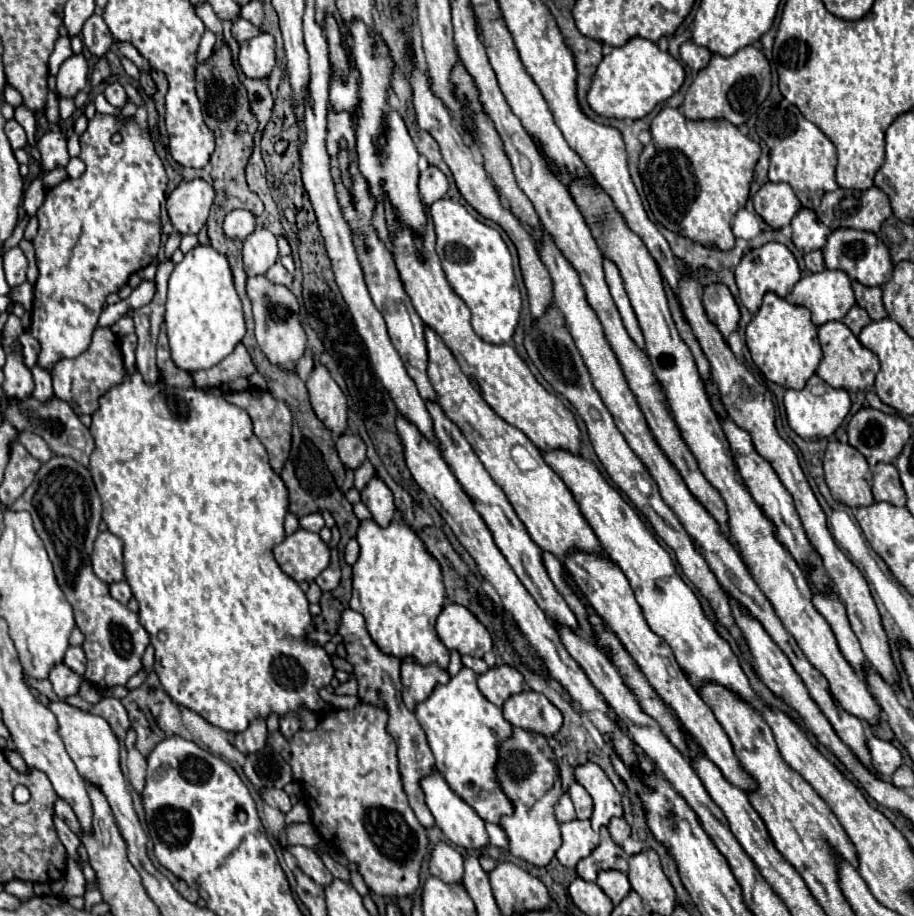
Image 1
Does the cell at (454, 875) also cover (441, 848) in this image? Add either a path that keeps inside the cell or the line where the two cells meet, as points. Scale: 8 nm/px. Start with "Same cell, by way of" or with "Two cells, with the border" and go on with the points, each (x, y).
Same cell, by way of (445, 866)

